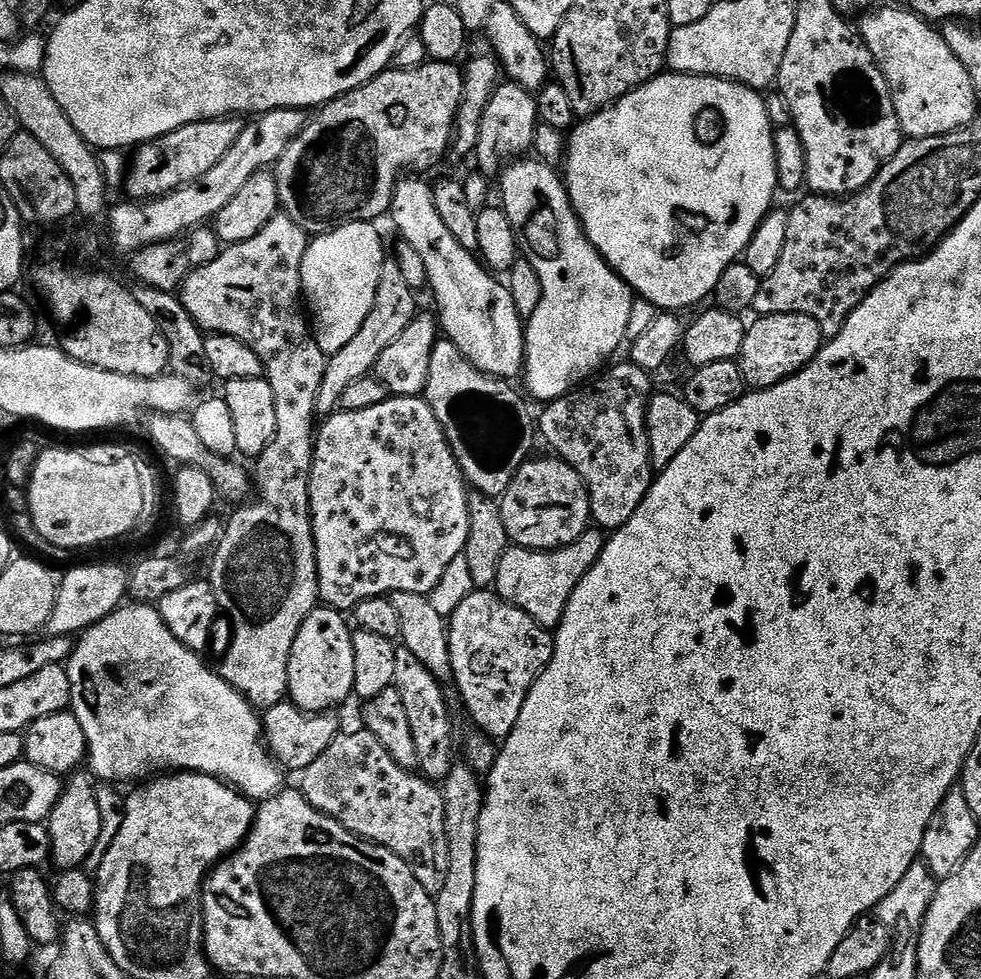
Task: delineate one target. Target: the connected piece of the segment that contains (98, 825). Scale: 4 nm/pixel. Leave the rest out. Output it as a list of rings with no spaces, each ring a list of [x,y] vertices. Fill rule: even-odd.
[[[72,774],[67,777],[66,783],[61,787],[60,797],[54,806],[54,810],[49,814],[46,821],[48,833],[50,834],[50,842],[52,843],[51,863],[57,864],[57,869],[67,870],[70,868],[84,868],[87,860],[91,858],[92,851],[96,847],[99,849],[100,835],[104,832],[104,812],[100,809],[100,800],[96,797],[97,785],[94,783],[91,775]]]

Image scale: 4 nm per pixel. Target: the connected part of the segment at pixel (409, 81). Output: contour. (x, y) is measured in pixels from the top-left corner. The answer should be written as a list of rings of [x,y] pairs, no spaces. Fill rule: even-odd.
[[[429,60],[417,68],[392,66],[361,88],[323,105],[313,115],[317,116],[305,123],[298,138],[286,146],[286,154],[274,166],[283,215],[298,222],[309,234],[323,234],[341,224],[376,222],[379,216],[387,217],[397,180],[409,170],[424,174],[427,168],[438,167],[453,147],[456,115],[464,89],[464,73],[456,67],[447,60]]]

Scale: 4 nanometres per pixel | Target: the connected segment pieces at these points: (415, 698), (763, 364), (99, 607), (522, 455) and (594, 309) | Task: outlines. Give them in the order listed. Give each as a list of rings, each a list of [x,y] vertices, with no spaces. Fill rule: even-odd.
[[[397,647],[396,657],[398,663],[394,669],[394,678],[396,679],[395,687],[398,694],[402,694],[402,702],[406,705],[406,715],[410,721],[410,730],[414,733],[414,746],[418,750],[418,762],[420,763],[419,771],[427,779],[433,782],[443,781],[448,771],[452,769],[454,757],[452,757],[452,712],[448,709],[448,700],[444,697],[446,692],[445,685],[440,684],[410,654],[410,650],[404,647]]]
[[[779,312],[753,319],[753,324],[747,325],[742,350],[738,357],[738,363],[742,370],[742,378],[749,389],[759,390],[762,388],[773,388],[782,383],[783,380],[789,380],[794,374],[798,374],[806,367],[820,349],[826,343],[824,331],[818,326],[814,318],[806,314],[794,314],[793,312]]]
[[[84,564],[70,569],[59,581],[56,605],[46,625],[47,635],[75,637],[116,611],[128,596],[129,575],[127,567],[119,568],[116,564]]]
[[[441,338],[436,341],[434,354],[430,356],[430,378],[426,382],[423,399],[428,401],[430,410],[434,410],[434,418],[438,418],[450,442],[454,458],[464,471],[465,481],[475,491],[477,488],[482,495],[493,498],[503,496],[510,482],[514,482],[514,474],[518,474],[520,467],[533,455],[532,443],[538,440],[537,425],[528,421],[532,416],[531,410],[528,409],[529,401],[523,395],[520,397],[508,384],[511,383],[507,379],[491,376],[482,369],[475,368],[460,353],[458,346],[454,346],[452,340]]]
[[[520,158],[503,169],[499,180],[498,196],[500,192],[504,199],[504,213],[510,218],[517,237],[522,241],[523,259],[534,266],[534,274],[538,274],[540,283],[538,310],[527,317],[524,329],[522,381],[528,387],[527,395],[533,401],[557,400],[593,379],[623,344],[625,347],[634,293],[632,287],[605,262],[599,250],[592,245],[580,224],[572,199],[568,197],[568,186],[557,169],[539,158]]]

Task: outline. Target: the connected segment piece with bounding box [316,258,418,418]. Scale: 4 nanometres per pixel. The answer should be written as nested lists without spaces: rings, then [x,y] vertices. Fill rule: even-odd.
[[[385,259],[384,265],[380,268],[374,306],[370,314],[366,314],[366,322],[362,322],[362,330],[358,330],[358,334],[354,334],[354,339],[347,346],[342,346],[338,354],[328,357],[326,374],[322,378],[322,390],[318,392],[316,399],[317,417],[327,418],[337,411],[340,408],[342,394],[346,394],[347,388],[358,382],[358,378],[369,375],[376,367],[378,354],[382,354],[382,350],[387,350],[406,331],[406,326],[414,322],[418,314],[416,296],[418,296],[417,289],[412,288],[410,282],[406,282],[396,259]]]

